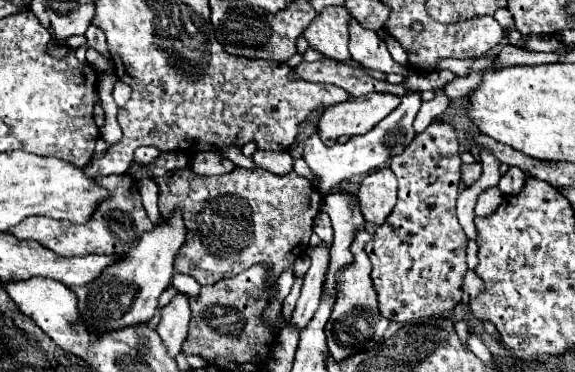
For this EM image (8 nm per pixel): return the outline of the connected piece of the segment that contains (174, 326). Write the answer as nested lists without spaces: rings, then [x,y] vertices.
[[[176,294],[172,298],[172,302],[166,308],[162,308],[162,318],[156,328],[160,332],[160,338],[164,340],[170,356],[182,352],[182,344],[188,336],[188,322],[190,322],[188,296]]]

